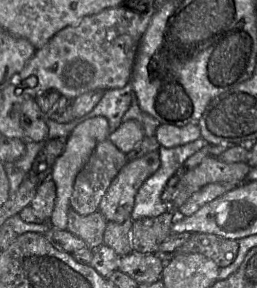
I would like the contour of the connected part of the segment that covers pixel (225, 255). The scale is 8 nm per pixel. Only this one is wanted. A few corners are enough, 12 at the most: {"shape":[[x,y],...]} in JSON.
{"shape":[[192,233],[175,254],[202,254],[219,268],[233,263],[238,240]]}

